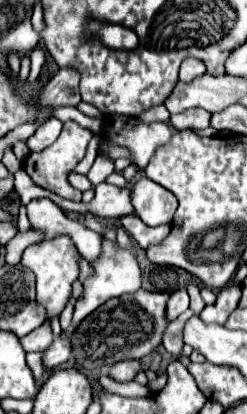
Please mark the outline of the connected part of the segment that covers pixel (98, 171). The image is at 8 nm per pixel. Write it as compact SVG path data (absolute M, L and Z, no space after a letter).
M101 153L96 156L96 160L88 172L88 180L92 182L92 186L98 186L100 182L106 180L106 176L110 176L114 172L114 160L108 154Z

